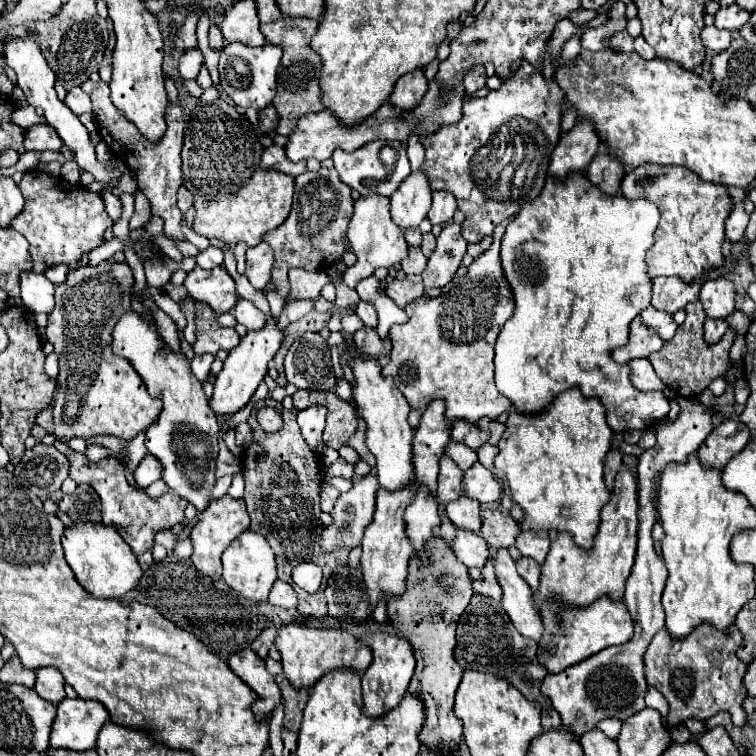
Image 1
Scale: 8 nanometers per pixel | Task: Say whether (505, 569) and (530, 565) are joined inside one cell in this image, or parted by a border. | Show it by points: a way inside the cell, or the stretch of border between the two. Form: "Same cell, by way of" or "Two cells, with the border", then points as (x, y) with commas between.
Two cells, with the border (515, 560), (520, 577), (528, 583), (533, 592)

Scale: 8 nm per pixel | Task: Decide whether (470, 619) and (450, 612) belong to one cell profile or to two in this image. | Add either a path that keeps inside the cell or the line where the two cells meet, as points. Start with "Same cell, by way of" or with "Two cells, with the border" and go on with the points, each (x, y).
Two cells, with the border (463, 670), (454, 657), (454, 649), (457, 643), (457, 624), (460, 620), (460, 615), (464, 613), (466, 607), (470, 604), (470, 599), (475, 594)

